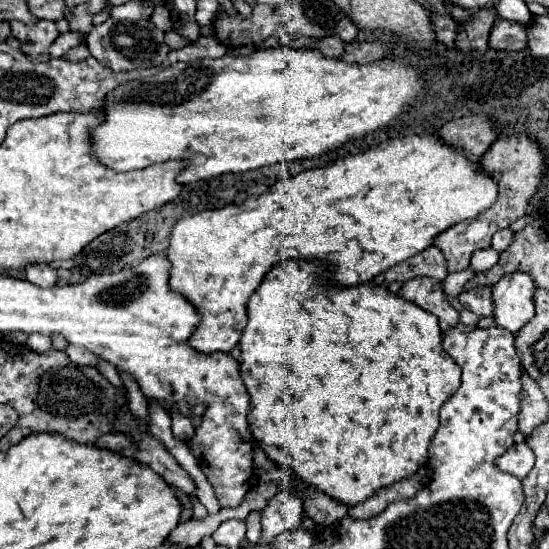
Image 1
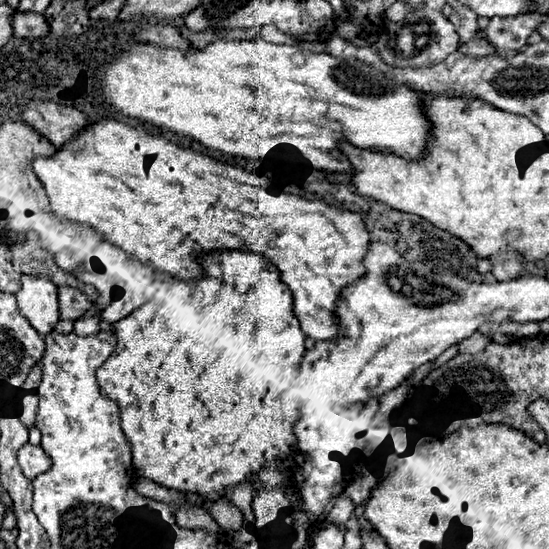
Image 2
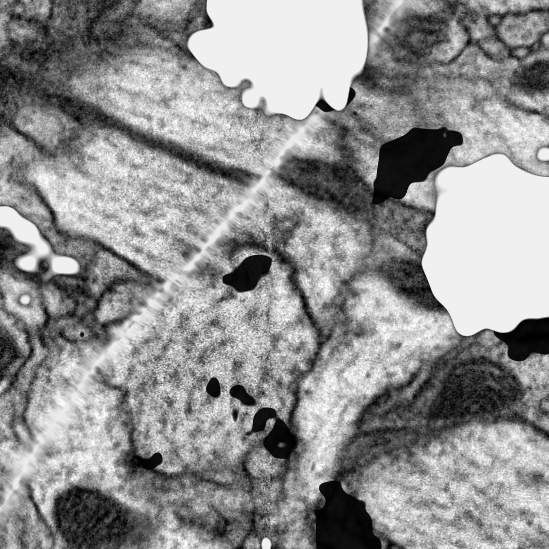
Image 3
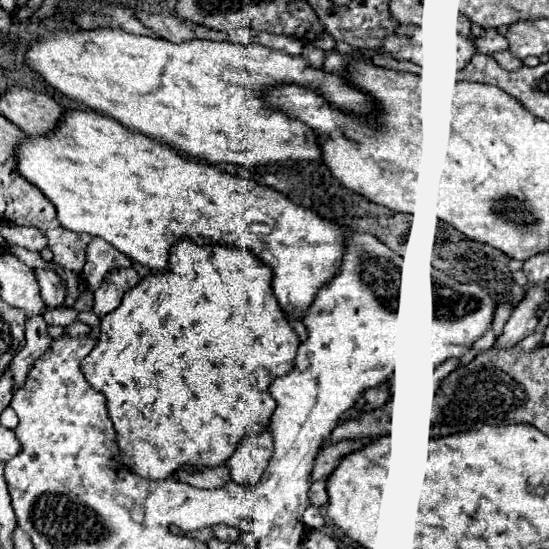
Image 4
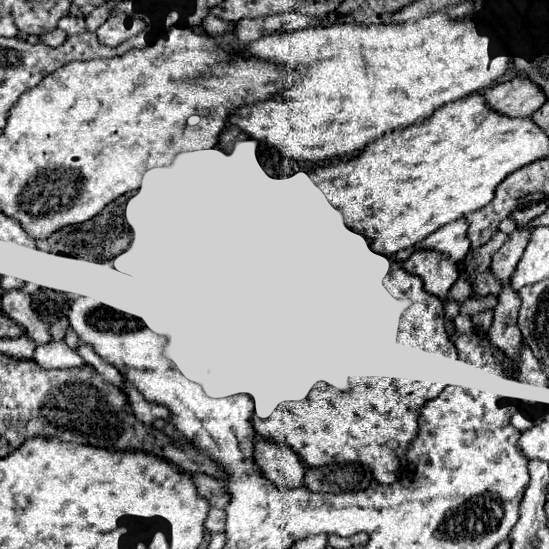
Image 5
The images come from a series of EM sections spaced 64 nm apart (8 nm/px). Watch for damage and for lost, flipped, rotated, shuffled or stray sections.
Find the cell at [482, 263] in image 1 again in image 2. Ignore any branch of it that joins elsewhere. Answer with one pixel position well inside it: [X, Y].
[69, 262]

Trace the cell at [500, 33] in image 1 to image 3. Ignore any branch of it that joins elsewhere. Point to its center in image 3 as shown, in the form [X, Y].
[23, 30]

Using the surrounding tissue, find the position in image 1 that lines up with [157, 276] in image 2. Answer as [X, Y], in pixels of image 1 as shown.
[382, 277]

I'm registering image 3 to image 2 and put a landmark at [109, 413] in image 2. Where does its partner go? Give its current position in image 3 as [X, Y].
[108, 402]

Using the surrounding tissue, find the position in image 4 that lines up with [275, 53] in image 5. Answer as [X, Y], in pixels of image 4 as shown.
[261, 68]

